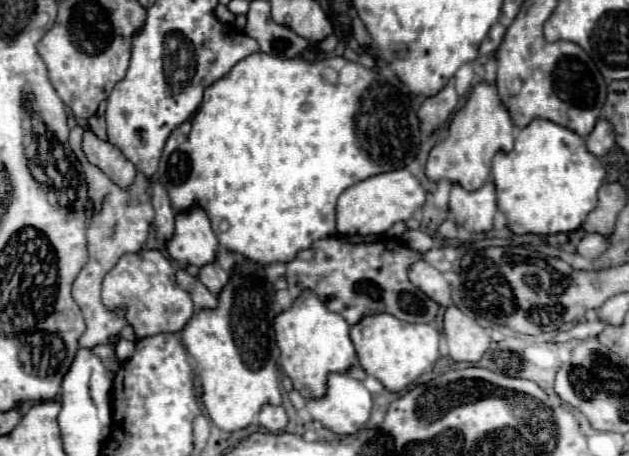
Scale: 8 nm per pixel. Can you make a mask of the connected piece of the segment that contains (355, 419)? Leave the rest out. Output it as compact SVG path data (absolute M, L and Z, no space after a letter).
M330 374L328 378L328 392L324 398L320 400L310 400L306 404L310 416L314 420L318 420L324 428L328 428L330 432L338 434L338 436L348 436L358 432L370 418L372 412L372 396L370 392L364 388L362 382L354 380L348 374Z

